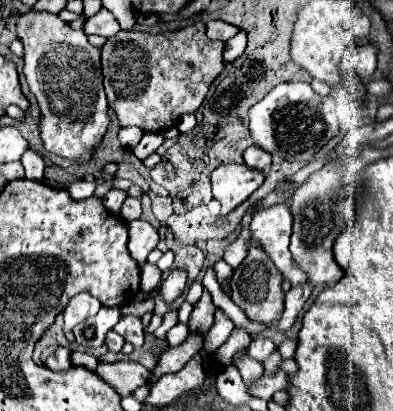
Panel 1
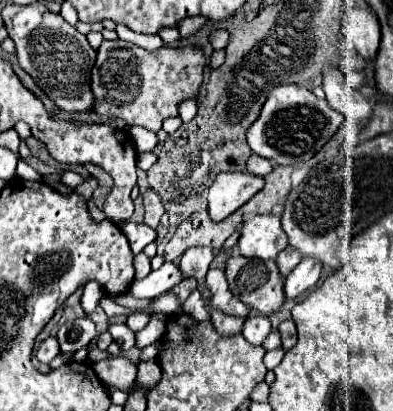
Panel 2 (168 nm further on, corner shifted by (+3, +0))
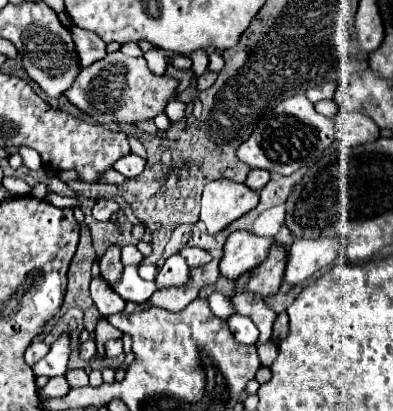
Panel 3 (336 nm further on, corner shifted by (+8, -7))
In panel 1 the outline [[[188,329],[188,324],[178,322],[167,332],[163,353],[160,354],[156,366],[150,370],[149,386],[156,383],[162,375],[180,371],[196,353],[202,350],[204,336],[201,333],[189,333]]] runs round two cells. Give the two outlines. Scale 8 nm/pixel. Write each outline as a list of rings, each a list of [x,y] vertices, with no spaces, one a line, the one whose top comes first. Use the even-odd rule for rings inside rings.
[[[176,323],[168,332],[165,337],[166,340],[166,346],[169,347],[175,347],[178,345],[181,345],[183,341],[186,340],[186,337],[189,335],[189,325],[186,323]]]
[[[190,332],[181,345],[169,348],[164,347],[156,366],[150,370],[149,386],[156,383],[162,375],[180,371],[196,353],[202,350],[203,345],[204,336],[201,333]]]

